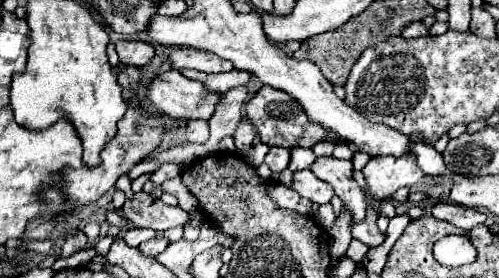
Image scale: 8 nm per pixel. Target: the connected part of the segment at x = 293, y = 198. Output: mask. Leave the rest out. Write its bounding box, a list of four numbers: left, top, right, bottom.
[269,183,313,215]

